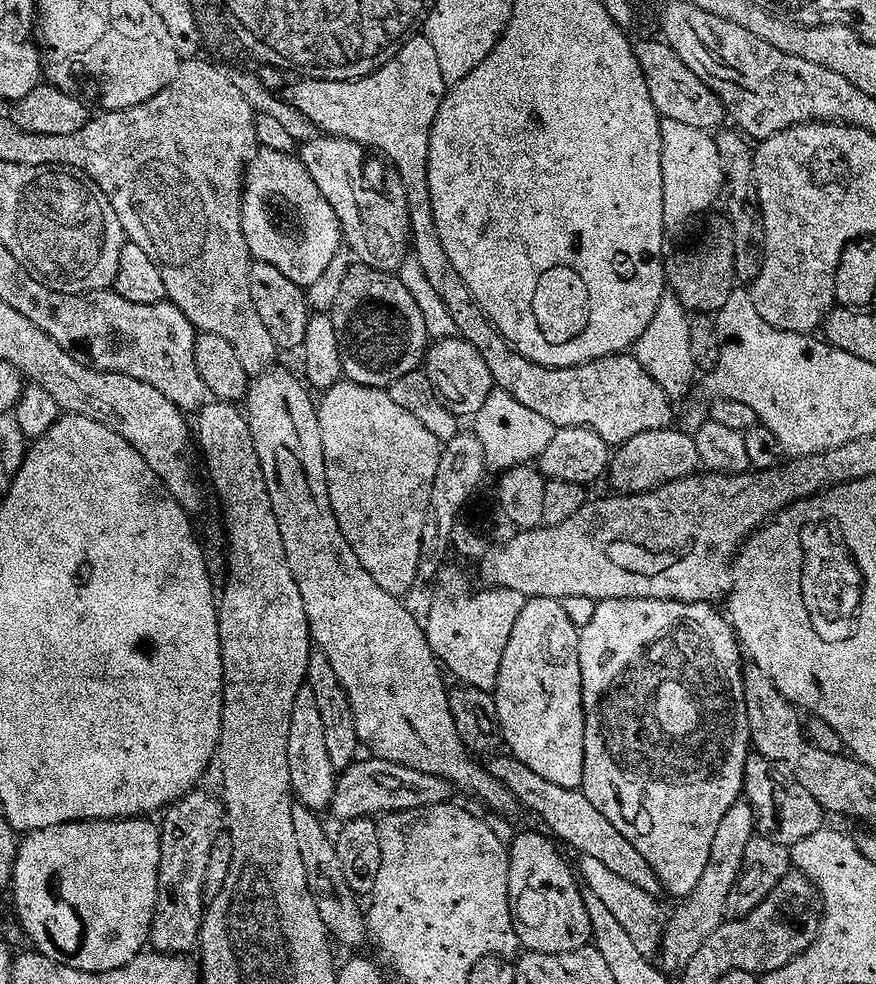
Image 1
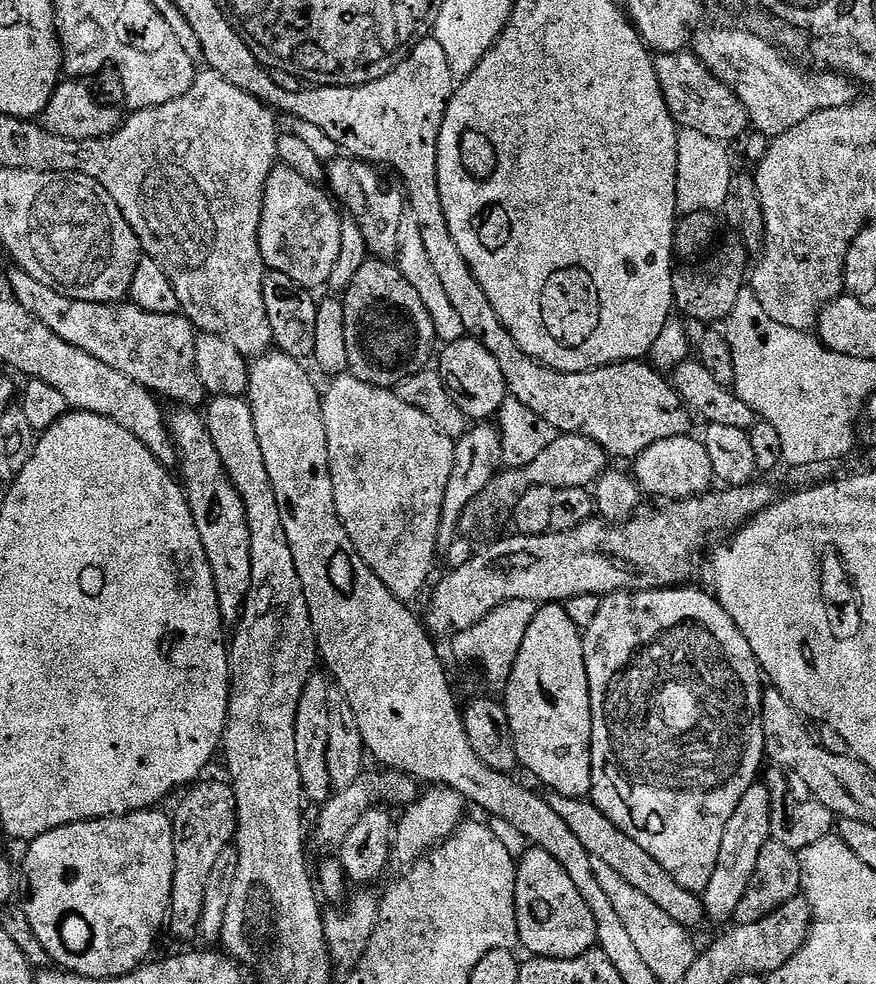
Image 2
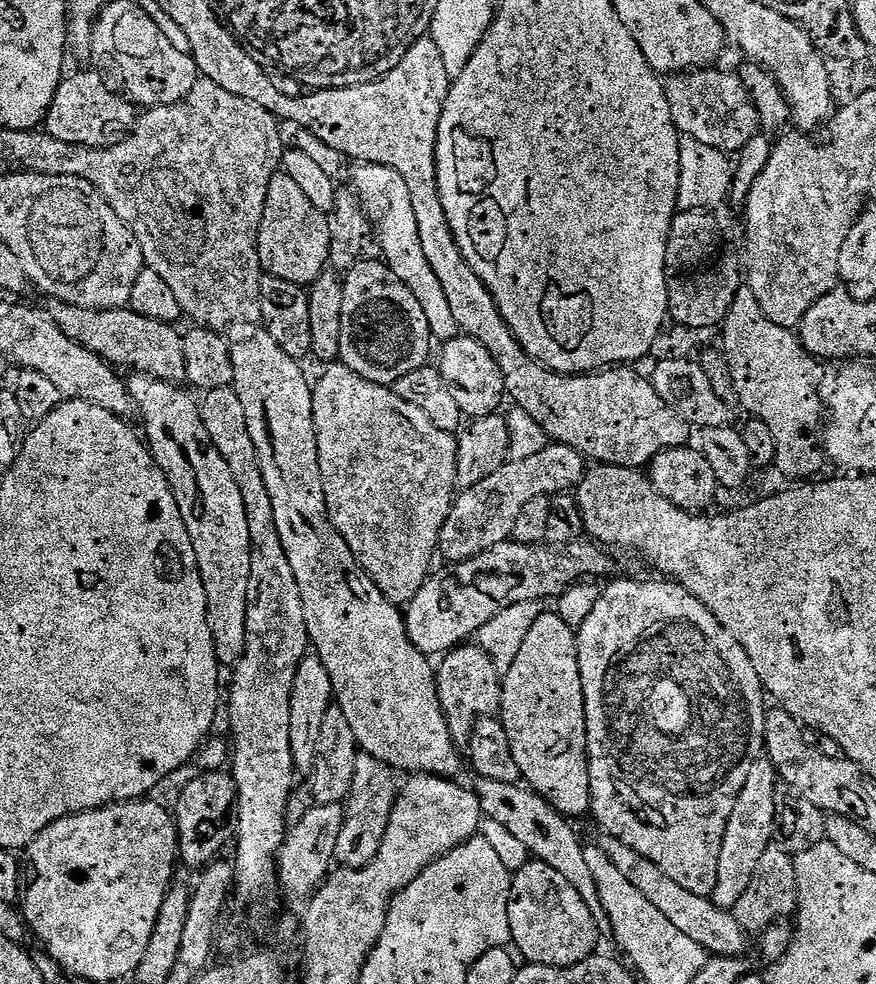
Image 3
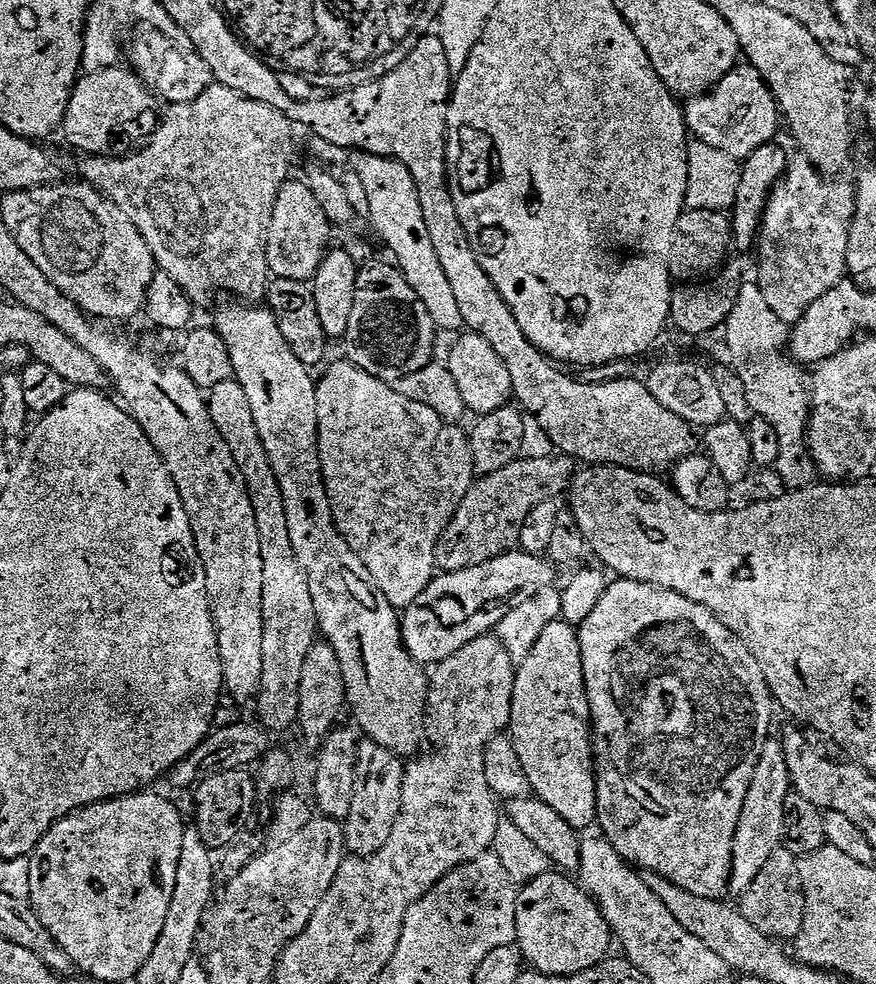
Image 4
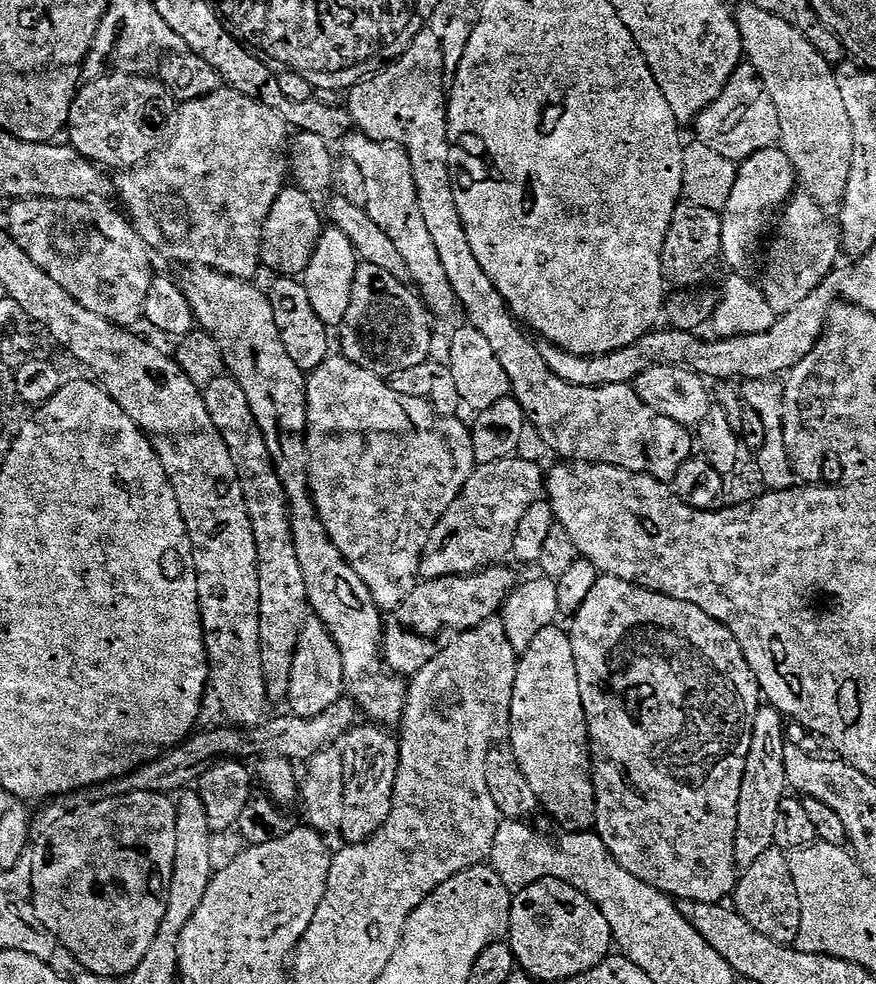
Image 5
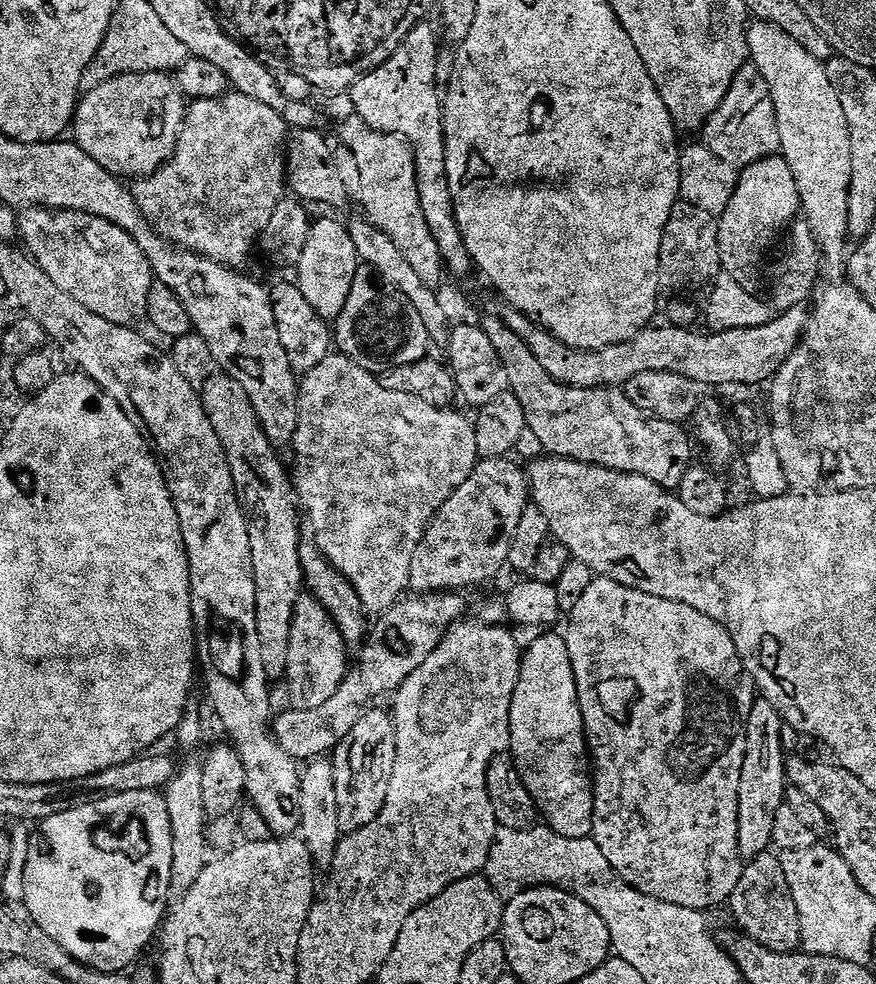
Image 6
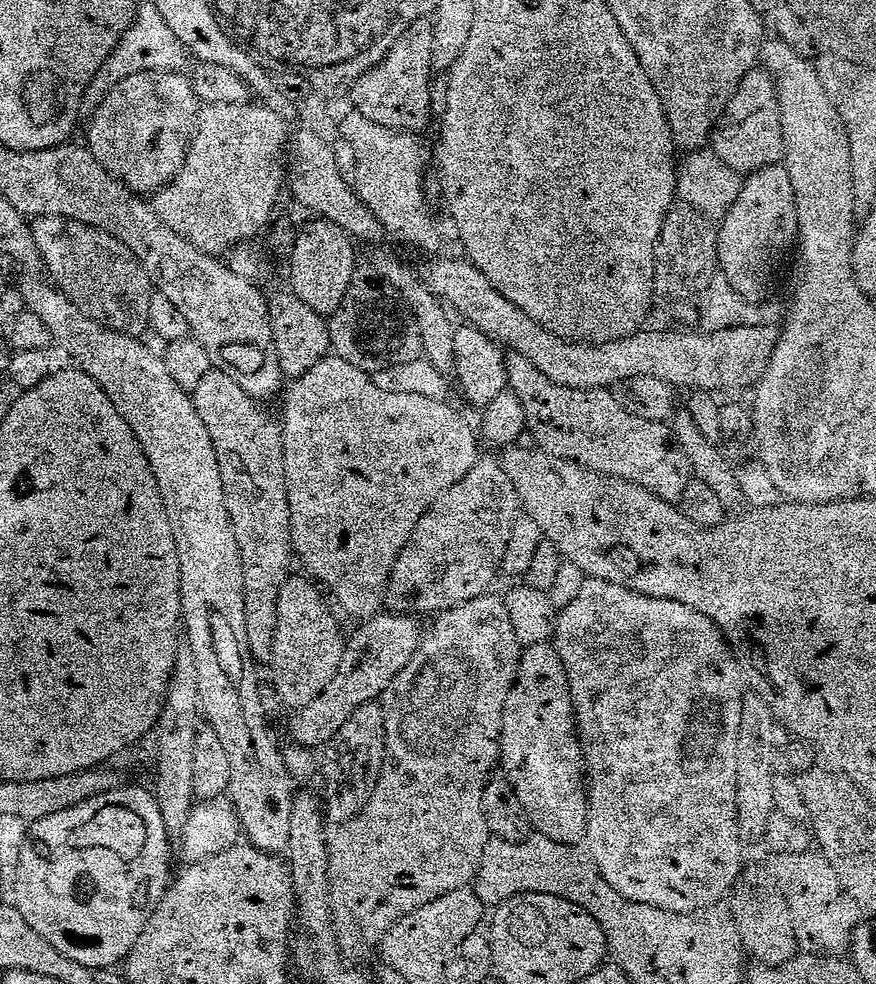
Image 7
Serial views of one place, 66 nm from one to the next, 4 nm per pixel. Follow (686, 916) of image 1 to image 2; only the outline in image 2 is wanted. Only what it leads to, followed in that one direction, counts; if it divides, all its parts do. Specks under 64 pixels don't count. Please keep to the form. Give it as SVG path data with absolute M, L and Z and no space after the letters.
M756 781L748 787L741 801L736 804L734 814L727 820L723 830L722 842L719 843L718 862L710 882L702 893L705 917L711 922L726 922L737 910L740 902L747 897L748 887L760 863L760 850L764 840L771 839L770 813L772 792L763 781Z

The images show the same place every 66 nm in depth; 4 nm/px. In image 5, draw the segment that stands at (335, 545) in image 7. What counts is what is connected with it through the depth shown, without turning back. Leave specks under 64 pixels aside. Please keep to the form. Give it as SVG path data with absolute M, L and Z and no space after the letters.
M343 354L329 355L307 377L308 382L308 426L306 439L308 442L308 480L312 489L312 500L316 503L316 509L320 514L320 521L326 526L334 546L346 558L346 562L356 571L358 578L366 582L374 602L385 613L393 612L415 590L420 575L420 559L424 553L424 547L432 536L432 531L438 526L438 522L444 519L446 510L460 496L460 491L466 486L473 468L477 467L475 454L472 452L472 433L469 425L464 425L460 418L442 416L428 401L417 396L403 396L398 390L392 388L391 383L383 376L375 376L370 370L350 362Z

